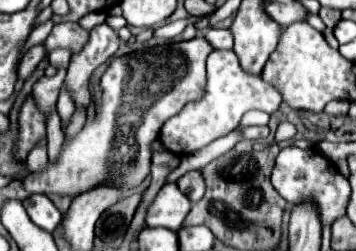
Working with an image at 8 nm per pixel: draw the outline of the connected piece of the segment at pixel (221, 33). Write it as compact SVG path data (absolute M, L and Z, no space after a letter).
M210 28L206 32L206 40L214 46L214 48L224 48L224 50L232 50L232 32L230 30L220 30L220 28Z

